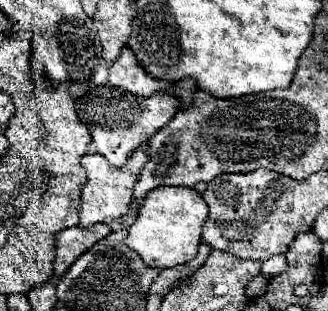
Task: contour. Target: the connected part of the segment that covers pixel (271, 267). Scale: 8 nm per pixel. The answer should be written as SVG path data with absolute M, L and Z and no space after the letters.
M273 256L273 258L269 258L269 260L263 262L261 274L263 274L265 278L273 278L273 276L285 272L285 268L287 268L287 260L285 260L285 256Z

